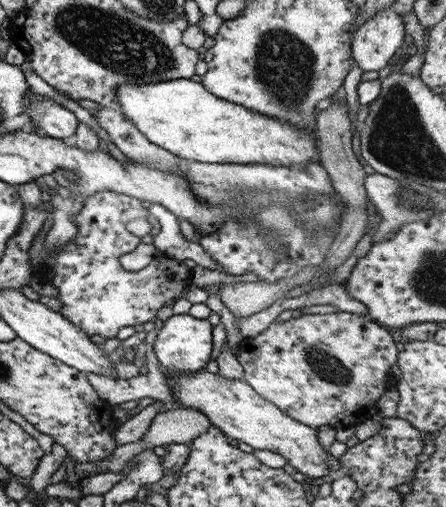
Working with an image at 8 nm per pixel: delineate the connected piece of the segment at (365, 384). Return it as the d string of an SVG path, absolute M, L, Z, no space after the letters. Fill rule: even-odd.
M340 311L329 315L302 315L285 322L274 320L257 337L243 338L234 357L243 369L242 379L259 397L303 425L313 428L328 425L337 429L378 414L376 404L386 390L388 371L395 367L398 354L388 330L373 320L366 320L365 316Z

